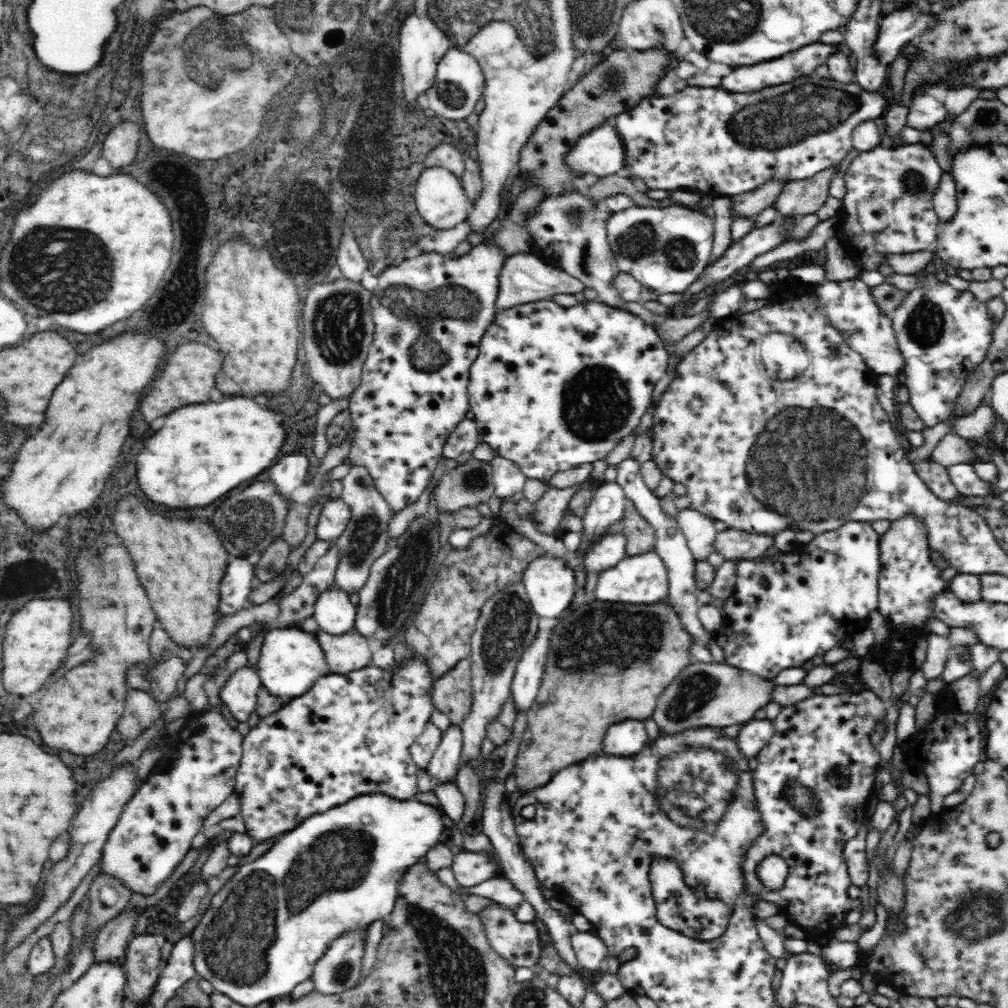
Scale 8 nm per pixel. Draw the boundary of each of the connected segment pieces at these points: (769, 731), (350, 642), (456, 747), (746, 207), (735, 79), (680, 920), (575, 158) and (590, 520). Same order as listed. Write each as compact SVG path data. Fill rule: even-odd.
M770 719L752 720L746 722L746 726L740 730L740 734L736 737L736 744L739 746L741 755L752 758L756 756L775 733L773 721Z
M320 630L314 634L325 654L327 670L334 674L348 674L353 670L370 667L373 654L366 637L356 631L332 636Z
M451 724L442 734L440 744L426 768L437 783L454 776L463 744L463 734L459 726Z
M770 180L749 193L731 196L734 218L756 216L765 208L773 206L786 183L787 181Z
M814 43L803 46L800 50L772 60L772 62L761 62L757 65L747 66L746 68L740 67L738 70L732 70L730 74L722 78L721 86L727 91L734 93L750 93L751 91L760 90L764 86L772 86L772 84L789 83L800 76L807 76L814 74L818 66L827 64L829 58L834 53L841 53L839 45L828 45L824 43Z
M654 859L650 868L652 894L657 906L657 919L662 925L678 931L689 938L702 939L706 942L722 938L727 929L732 909L720 899L706 899L702 889L692 891L684 881L682 872L674 859Z
M607 124L587 132L564 159L572 172L608 176L622 170L624 145L614 126Z
M605 482L598 484L593 489L592 500L587 504L583 523L583 542L580 547L580 558L586 555L586 548L594 542L594 538L600 536L610 524L620 520L625 513L627 496L623 488L617 482Z

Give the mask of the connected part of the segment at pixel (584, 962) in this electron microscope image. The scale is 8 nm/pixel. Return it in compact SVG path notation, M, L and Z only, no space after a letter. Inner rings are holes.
M589 931L577 932L572 936L572 949L576 953L579 963L590 971L598 971L604 968L604 958L609 954L604 942L592 935Z

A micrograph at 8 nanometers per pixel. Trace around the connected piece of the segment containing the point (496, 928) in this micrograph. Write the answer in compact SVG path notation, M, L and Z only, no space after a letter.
M499 904L480 912L483 928L492 949L513 967L532 969L541 957L541 941L536 925L522 924L514 917L512 908L504 910Z

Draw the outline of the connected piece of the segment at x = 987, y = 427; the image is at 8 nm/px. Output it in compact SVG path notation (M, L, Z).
M986 399L982 402L982 406L978 407L972 414L953 418L950 422L948 433L954 433L962 436L962 438L969 438L969 440L975 440L976 442L978 440L982 442L988 436L988 432L994 429L992 414L994 414L994 411L990 400Z

